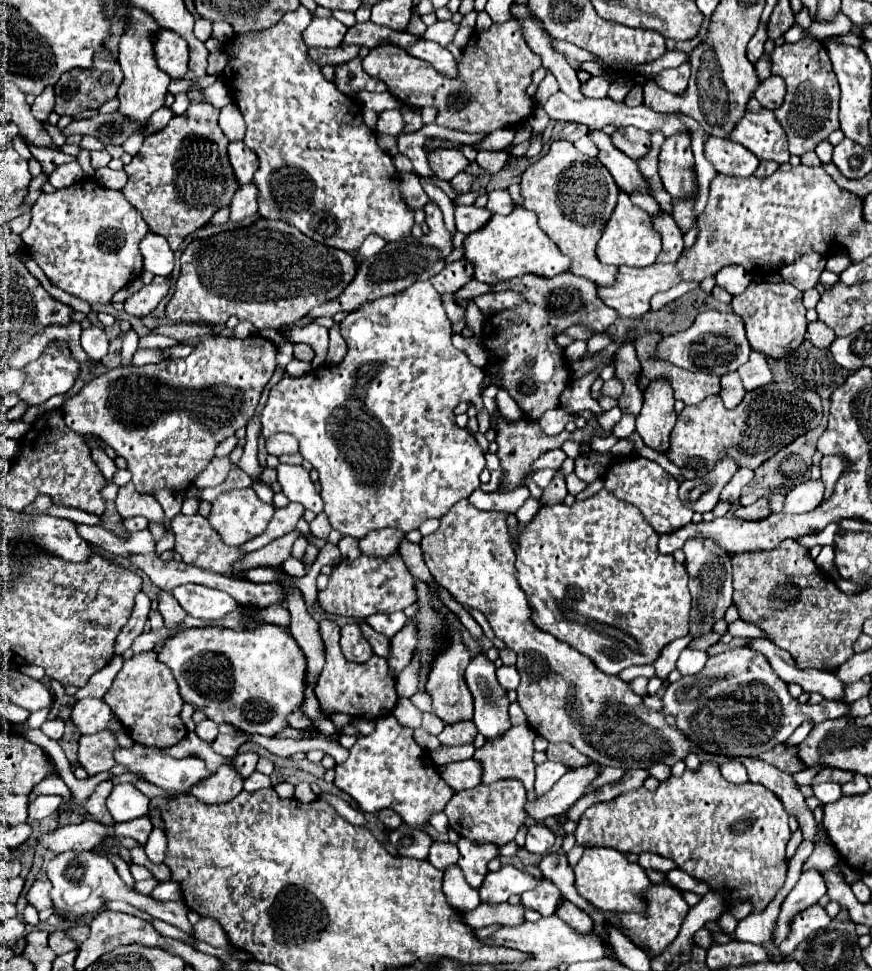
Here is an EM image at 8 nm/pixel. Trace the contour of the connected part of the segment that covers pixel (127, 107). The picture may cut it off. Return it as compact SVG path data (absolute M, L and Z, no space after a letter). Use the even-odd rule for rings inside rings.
M132 6L130 10L130 26L126 28L126 32L122 34L122 40L120 40L120 46L118 46L118 62L122 66L122 72L124 72L124 82L118 90L118 112L124 114L130 122L136 124L136 132L122 144L122 148L128 152L128 154L136 154L144 142L144 130L146 130L146 124L148 124L148 118L164 106L164 98L168 94L168 84L170 84L170 78L164 70L158 68L156 64L156 58L154 58L154 52L152 52L152 36L156 34L160 26L156 24L156 20L148 14L144 14L144 10Z

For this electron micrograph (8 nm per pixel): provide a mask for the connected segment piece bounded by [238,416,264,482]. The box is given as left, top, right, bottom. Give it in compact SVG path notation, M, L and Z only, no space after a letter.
M256 416L248 422L248 426L246 426L246 430L248 430L246 446L244 446L244 454L240 458L240 464L238 464L246 474L252 476L254 482L262 482L262 472L264 472L264 468L258 462L258 432L260 432L260 426L262 426L260 416Z

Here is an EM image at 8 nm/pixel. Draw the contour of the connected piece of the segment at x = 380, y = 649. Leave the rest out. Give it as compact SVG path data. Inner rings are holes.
M360 622L360 630L362 630L362 634L364 634L364 638L372 644L372 650L378 654L378 656L388 656L388 644L390 644L390 640L388 638L384 638L382 634L376 634L376 630L372 630L370 628L370 624L366 624L366 622Z

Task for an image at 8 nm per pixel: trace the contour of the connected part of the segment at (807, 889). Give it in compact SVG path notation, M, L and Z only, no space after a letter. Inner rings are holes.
M806 870L798 884L790 890L790 894L786 896L786 900L782 902L780 908L780 916L776 920L776 926L772 930L772 944L774 948L778 948L790 934L790 924L792 920L806 910L808 906L816 904L822 896L824 896L826 888L824 888L824 878L818 870Z

